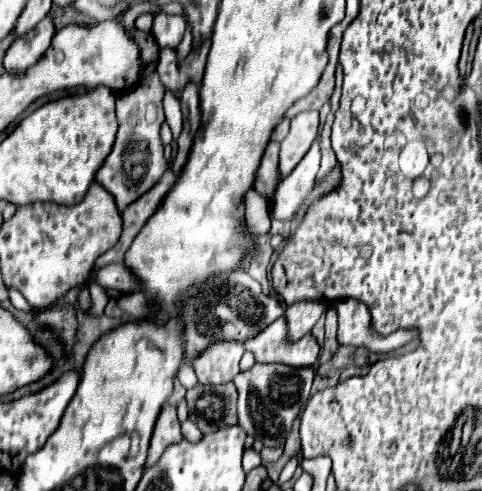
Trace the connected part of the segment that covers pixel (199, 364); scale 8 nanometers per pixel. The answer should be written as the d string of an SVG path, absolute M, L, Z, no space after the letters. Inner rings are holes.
M239 342L213 344L201 352L201 356L193 362L197 378L201 384L225 384L231 382L239 374L239 362L245 348Z

